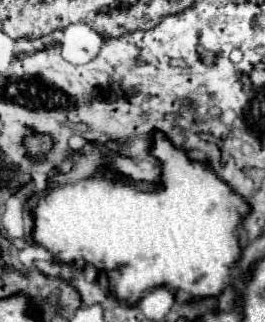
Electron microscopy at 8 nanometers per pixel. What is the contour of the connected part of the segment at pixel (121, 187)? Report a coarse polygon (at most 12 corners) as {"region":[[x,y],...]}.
{"region":[[155,135],[161,189],[87,145],[33,209],[33,237],[105,271],[219,295],[247,205]]}

